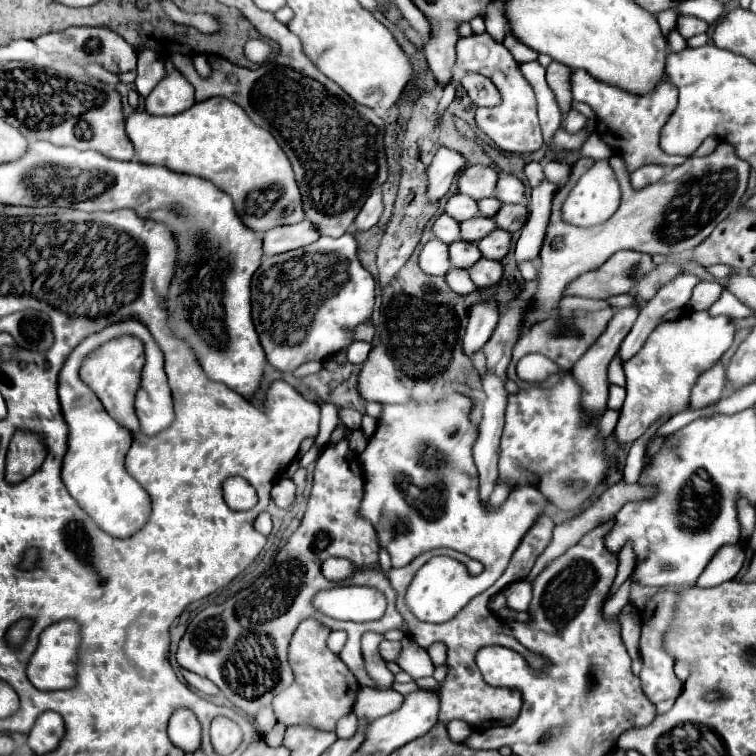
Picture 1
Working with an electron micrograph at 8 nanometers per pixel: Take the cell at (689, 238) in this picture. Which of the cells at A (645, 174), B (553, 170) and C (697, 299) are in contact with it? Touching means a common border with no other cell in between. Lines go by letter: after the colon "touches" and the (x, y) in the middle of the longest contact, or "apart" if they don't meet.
A: touches (647, 185)
B: touches (568, 178)
C: apart

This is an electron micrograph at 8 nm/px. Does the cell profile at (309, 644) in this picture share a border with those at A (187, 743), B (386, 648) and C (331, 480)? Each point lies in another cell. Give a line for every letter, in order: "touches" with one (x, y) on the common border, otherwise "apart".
A: apart
B: apart
C: touches (288, 648)

